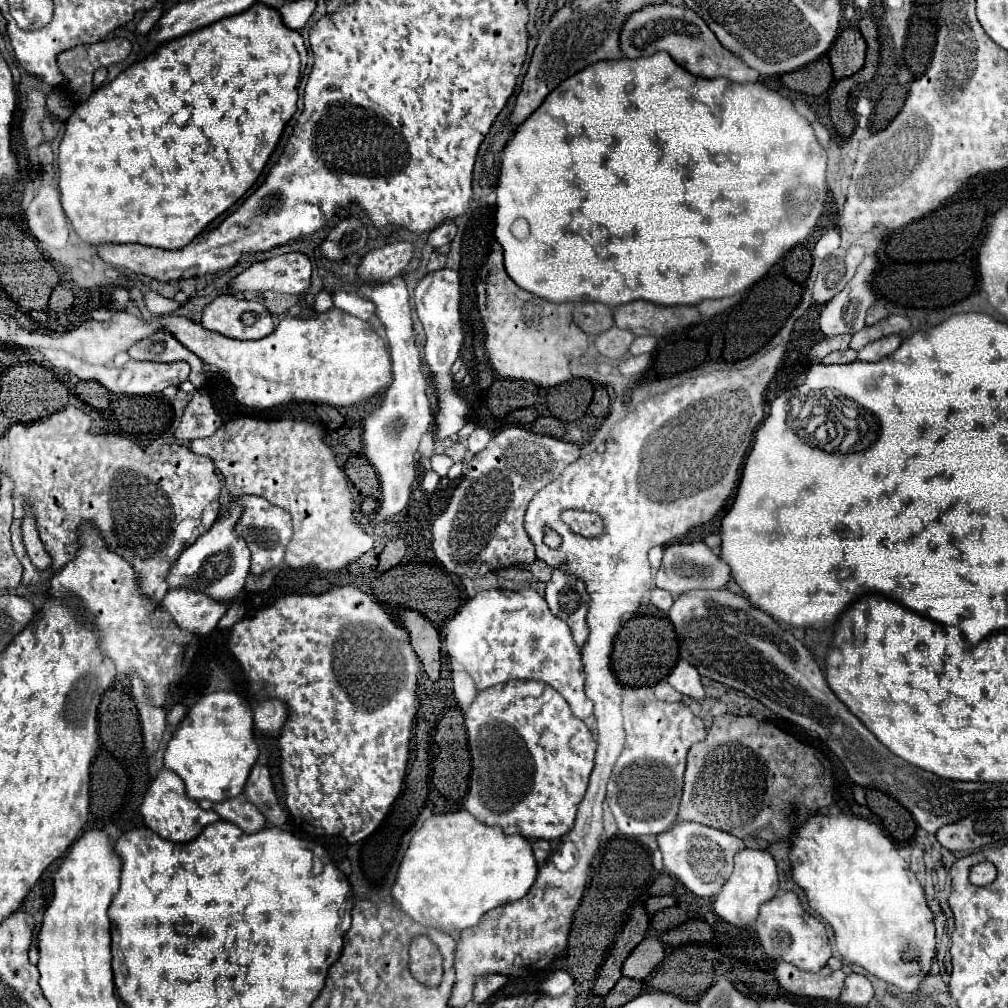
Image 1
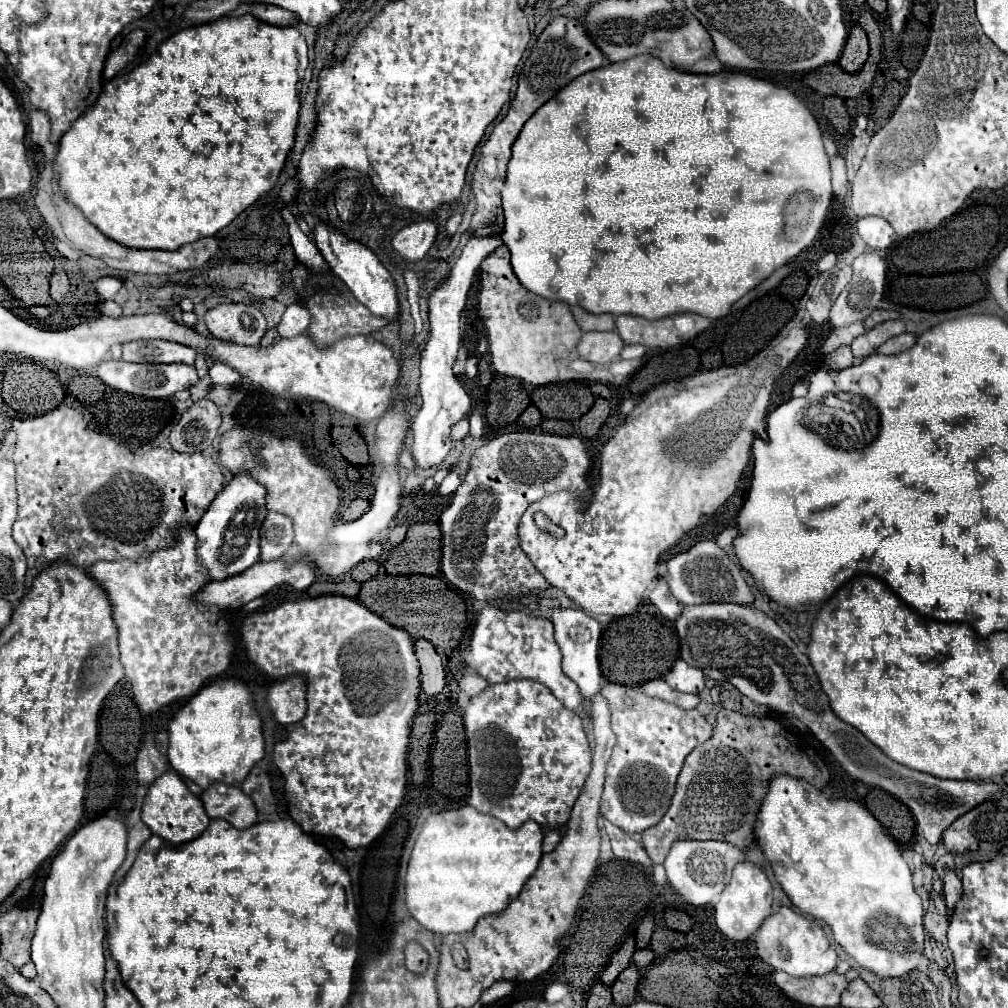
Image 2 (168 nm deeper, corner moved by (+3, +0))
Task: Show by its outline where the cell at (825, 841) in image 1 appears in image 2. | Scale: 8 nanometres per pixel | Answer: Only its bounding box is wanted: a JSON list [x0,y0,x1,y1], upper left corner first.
[754,774,924,978]

